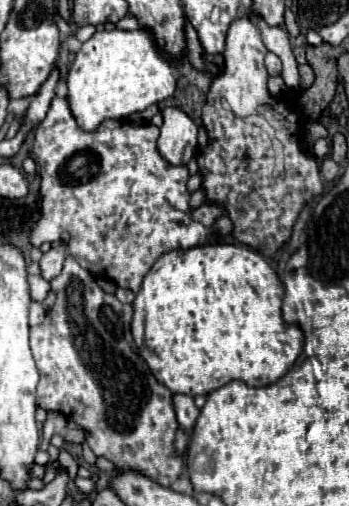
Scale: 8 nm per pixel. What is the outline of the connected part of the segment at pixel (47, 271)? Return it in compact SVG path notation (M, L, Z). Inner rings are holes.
M64 242L52 244L52 248L40 258L40 270L42 270L40 276L46 278L48 282L50 282L52 278L56 278L56 276L62 272L64 258L66 258L66 244L64 244Z

